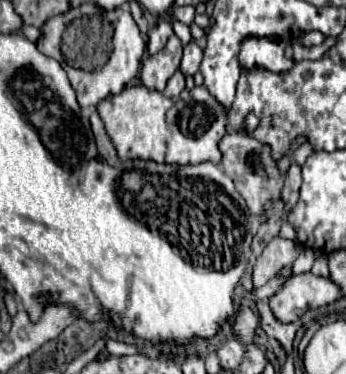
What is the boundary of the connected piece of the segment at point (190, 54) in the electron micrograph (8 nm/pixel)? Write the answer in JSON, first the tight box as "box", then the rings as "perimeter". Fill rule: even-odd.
{"box":[180,40,202,76],"perimeter":[[[192,40],[190,44],[184,46],[184,56],[180,60],[180,70],[188,76],[196,74],[200,70],[200,62],[202,62],[202,48]]]}

